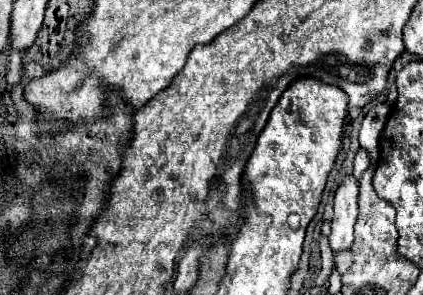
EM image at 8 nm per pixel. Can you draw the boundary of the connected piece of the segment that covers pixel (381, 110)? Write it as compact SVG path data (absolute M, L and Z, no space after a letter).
M381 102L375 108L371 108L367 112L367 116L363 118L361 132L359 132L359 144L369 156L369 168L373 168L377 164L377 158L379 158L379 134L381 134L383 126L385 126L387 116L389 116L389 108L387 108L385 102Z

